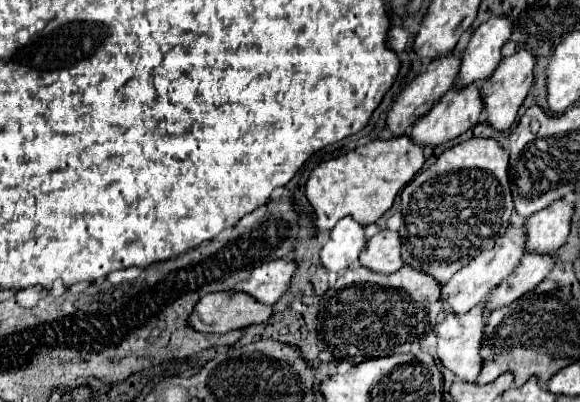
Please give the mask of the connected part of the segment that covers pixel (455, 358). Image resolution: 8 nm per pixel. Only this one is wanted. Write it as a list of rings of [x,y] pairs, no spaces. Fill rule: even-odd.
[[[482,301],[474,309],[464,313],[464,319],[460,319],[458,313],[448,311],[444,321],[436,325],[434,333],[438,335],[438,359],[464,381],[476,381],[476,377],[482,371],[484,359],[480,355],[480,345],[484,339],[484,327],[486,327],[488,315],[490,315],[490,311],[486,307],[486,301]]]

